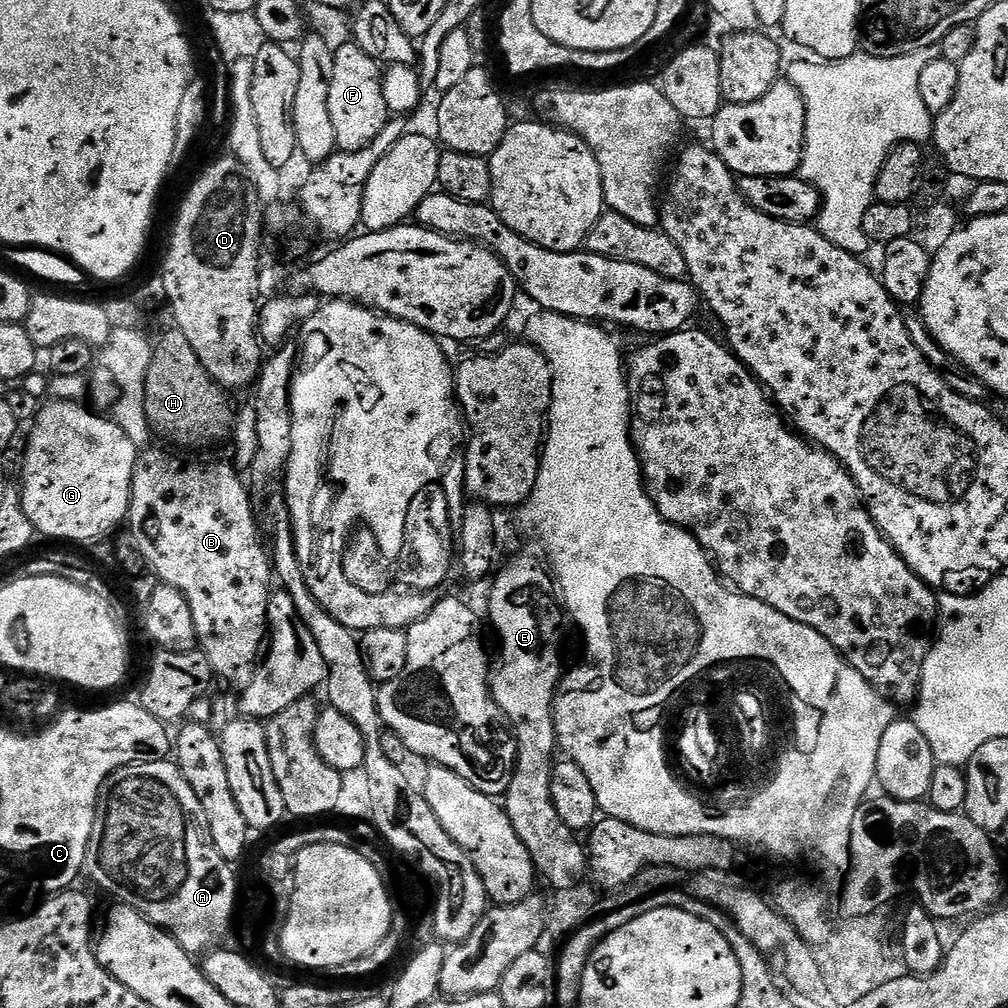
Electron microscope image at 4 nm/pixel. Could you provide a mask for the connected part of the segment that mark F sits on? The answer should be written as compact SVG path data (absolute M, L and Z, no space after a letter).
M347 42L334 51L334 72L330 78L330 123L334 126L336 147L342 152L362 150L374 138L378 138L378 130L386 126L390 113L386 106L386 98L382 98L381 65L371 60L355 42Z

